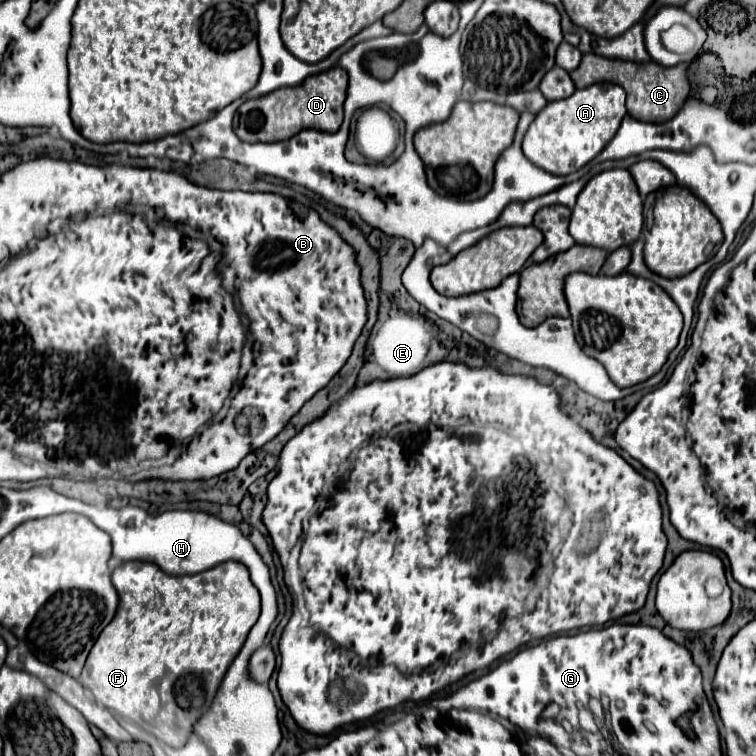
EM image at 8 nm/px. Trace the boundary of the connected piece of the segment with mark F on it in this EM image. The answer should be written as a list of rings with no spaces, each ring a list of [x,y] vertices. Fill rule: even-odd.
[[[131,560],[131,562],[125,562],[119,568],[115,568],[111,580],[113,580],[113,586],[115,586],[115,590],[119,594],[119,608],[117,608],[117,614],[113,616],[113,620],[103,628],[103,632],[95,640],[95,644],[93,644],[89,656],[87,656],[85,668],[81,672],[81,684],[93,694],[97,704],[101,704],[101,706],[105,706],[109,710],[115,710],[123,718],[133,720],[135,724],[139,724],[141,728],[145,728],[147,732],[157,736],[161,742],[165,742],[165,744],[169,744],[173,748],[181,748],[189,738],[193,722],[199,716],[203,716],[207,712],[207,708],[211,706],[213,696],[215,696],[215,692],[219,688],[219,682],[223,680],[223,674],[227,672],[227,666],[235,660],[235,656],[239,654],[251,626],[257,622],[257,618],[259,618],[259,592],[253,586],[253,582],[249,580],[247,566],[243,566],[241,562],[233,562],[233,560],[223,562],[223,564],[219,564],[219,566],[211,568],[211,570],[201,572],[201,574],[193,574],[193,576],[169,576],[159,566],[153,566],[151,562]]]

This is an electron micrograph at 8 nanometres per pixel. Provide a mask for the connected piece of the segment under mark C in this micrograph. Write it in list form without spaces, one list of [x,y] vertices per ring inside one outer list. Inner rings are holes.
[[[583,54],[581,64],[571,72],[571,78],[577,88],[587,88],[597,82],[613,82],[621,84],[627,92],[627,112],[629,116],[643,120],[643,122],[667,122],[677,114],[677,110],[685,104],[689,96],[689,80],[687,80],[687,66],[677,64],[673,68],[659,66],[655,62],[625,62],[625,60],[611,60],[597,54]]]

